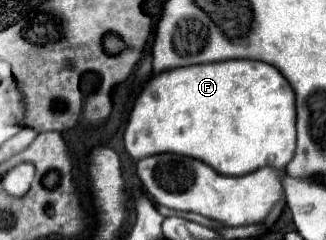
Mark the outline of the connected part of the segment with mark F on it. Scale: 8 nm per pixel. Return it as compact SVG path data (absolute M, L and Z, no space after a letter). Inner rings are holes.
M230 59L154 73L142 85L132 105L124 129L124 145L134 161L158 153L178 153L206 161L222 175L246 175L266 165L284 169L296 149L294 93L278 69L250 59Z

